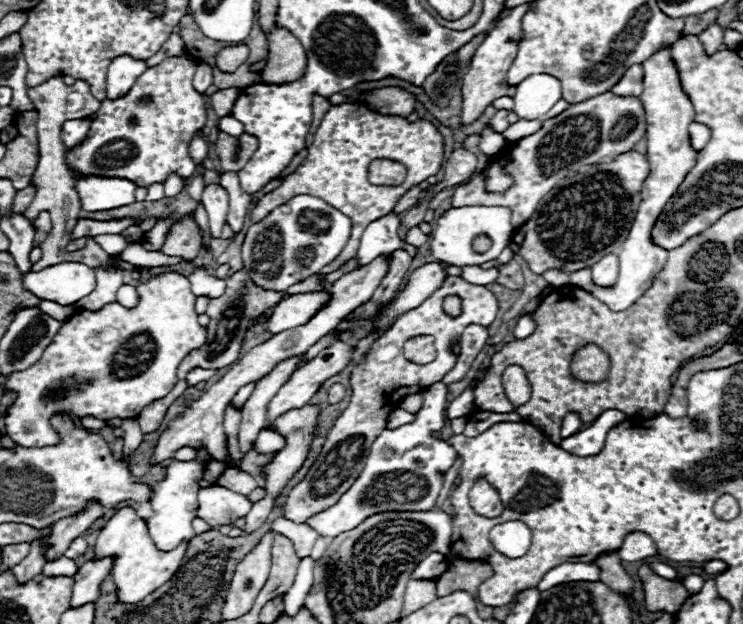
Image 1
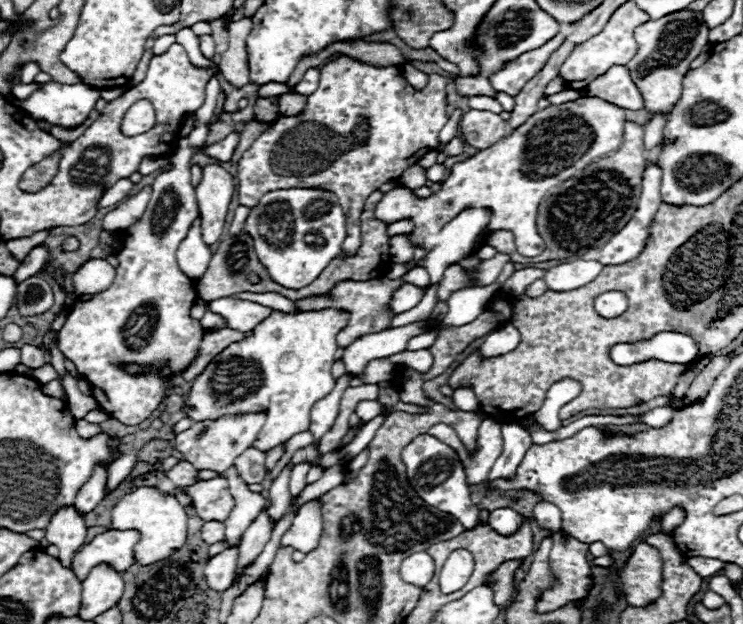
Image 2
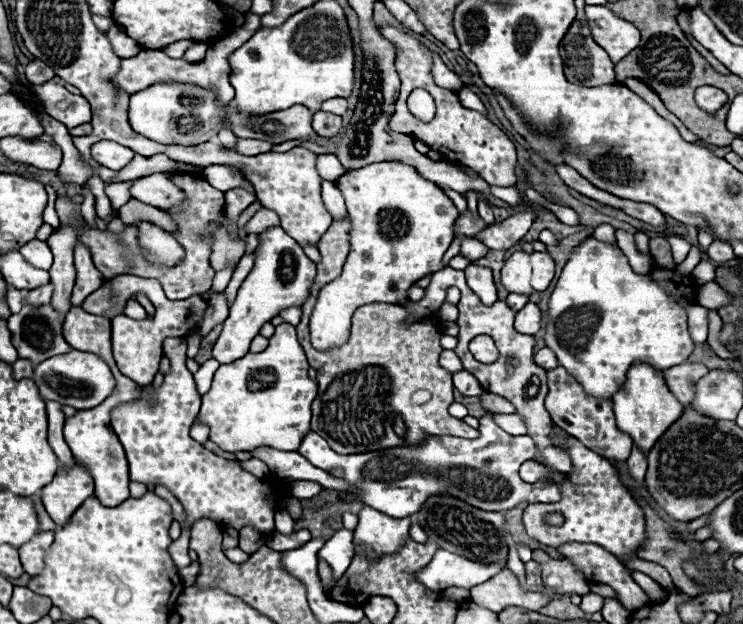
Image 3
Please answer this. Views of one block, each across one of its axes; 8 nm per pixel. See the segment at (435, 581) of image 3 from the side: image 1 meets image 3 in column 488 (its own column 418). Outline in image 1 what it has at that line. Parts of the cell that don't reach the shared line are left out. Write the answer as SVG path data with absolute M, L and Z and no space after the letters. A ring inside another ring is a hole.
M432 552L432 554L426 556L426 560L422 560L422 562L414 568L412 578L418 578L418 580L436 580L446 568L448 568L446 556L438 554L438 552Z

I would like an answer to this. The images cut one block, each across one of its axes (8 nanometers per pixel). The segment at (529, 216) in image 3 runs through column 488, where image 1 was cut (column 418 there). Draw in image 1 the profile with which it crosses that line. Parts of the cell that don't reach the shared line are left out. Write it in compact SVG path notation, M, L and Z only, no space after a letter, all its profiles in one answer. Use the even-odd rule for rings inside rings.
M414 226L414 228L410 228L408 230L408 234L406 234L406 242L408 244L412 244L412 246L416 246L416 248L420 248L420 246L424 246L426 242L428 242L428 234L424 234L418 226Z

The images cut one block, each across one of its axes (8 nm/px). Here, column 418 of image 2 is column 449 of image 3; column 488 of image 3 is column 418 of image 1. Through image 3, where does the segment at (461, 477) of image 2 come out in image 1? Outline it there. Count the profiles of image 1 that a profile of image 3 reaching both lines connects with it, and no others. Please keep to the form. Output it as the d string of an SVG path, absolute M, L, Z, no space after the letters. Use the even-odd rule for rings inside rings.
M438 382L426 388L424 394L424 406L416 415L416 420L410 424L398 426L398 428L386 428L378 436L378 440L372 444L370 456L366 460L366 468L358 476L358 480L352 484L352 488L338 500L338 504L330 506L326 512L320 512L316 516L310 516L306 524L314 528L320 536L338 536L342 532L354 530L360 522L364 522L368 516L378 512L420 512L420 510L432 510L446 470L456 460L456 450L446 444L446 440L436 438L430 434L430 426L426 426L424 435L424 421L430 417L445 417L446 410L446 384Z

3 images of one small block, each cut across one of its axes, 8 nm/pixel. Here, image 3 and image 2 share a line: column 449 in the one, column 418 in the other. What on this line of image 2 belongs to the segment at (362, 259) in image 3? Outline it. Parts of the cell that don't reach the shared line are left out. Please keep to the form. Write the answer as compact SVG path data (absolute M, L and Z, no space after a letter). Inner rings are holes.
M578 98L560 106L548 106L532 114L520 128L490 148L454 164L442 188L428 198L416 198L414 192L402 188L400 178L394 180L398 186L382 196L374 216L384 224L410 220L414 230L404 236L414 248L424 248L428 254L438 240L438 232L454 220L458 212L464 212L466 208L490 208L486 234L510 230L518 240L520 254L538 256L544 250L544 242L536 230L536 216L544 194L554 184L564 182L578 170L586 168L590 160L616 152L622 144L624 122L624 110L600 98ZM586 124L590 126L594 138L586 138Z

